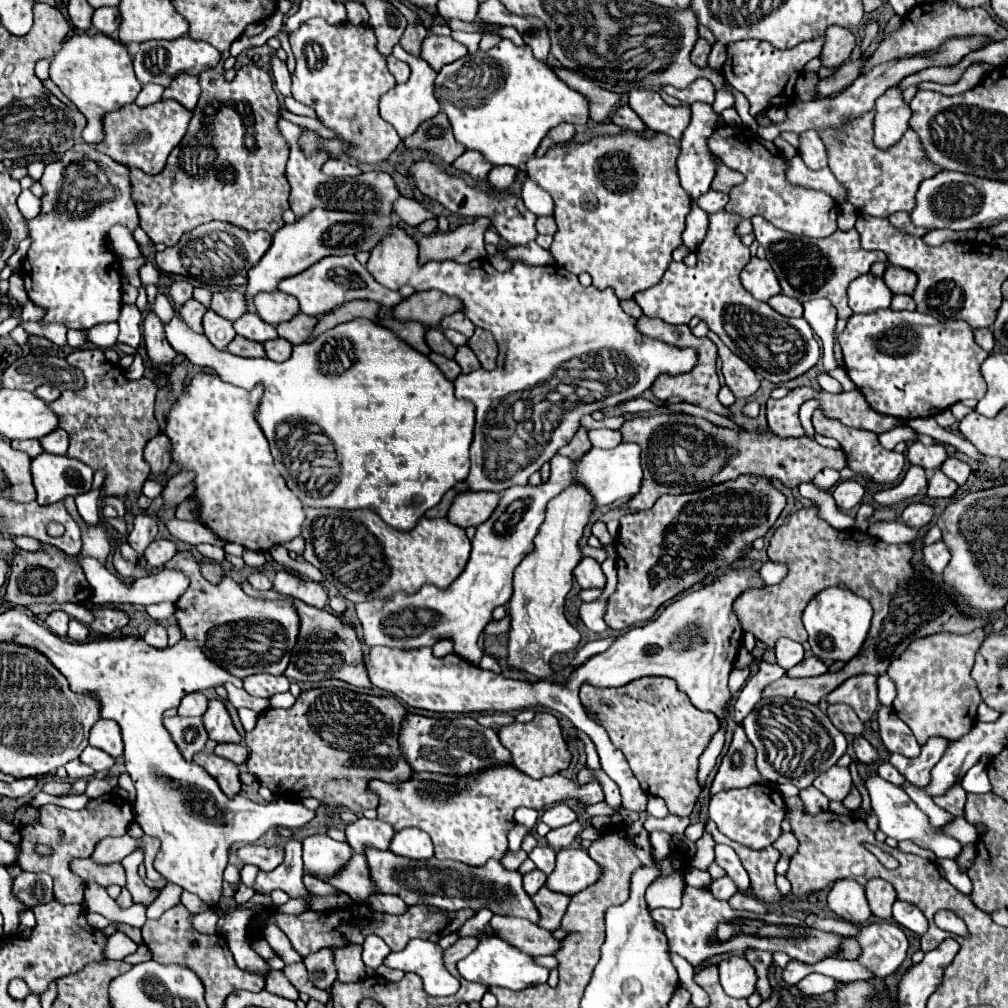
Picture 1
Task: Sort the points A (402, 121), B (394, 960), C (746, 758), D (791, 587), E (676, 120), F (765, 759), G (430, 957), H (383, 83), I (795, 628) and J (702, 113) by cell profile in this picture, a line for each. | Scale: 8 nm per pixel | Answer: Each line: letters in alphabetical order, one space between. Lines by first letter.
A
B G
C
D I
E
F
H
J

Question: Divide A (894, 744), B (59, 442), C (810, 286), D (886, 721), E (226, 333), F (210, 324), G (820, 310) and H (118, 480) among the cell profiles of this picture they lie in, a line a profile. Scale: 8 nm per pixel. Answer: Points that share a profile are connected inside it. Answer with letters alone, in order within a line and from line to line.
A D
B
C
E F
G
H

